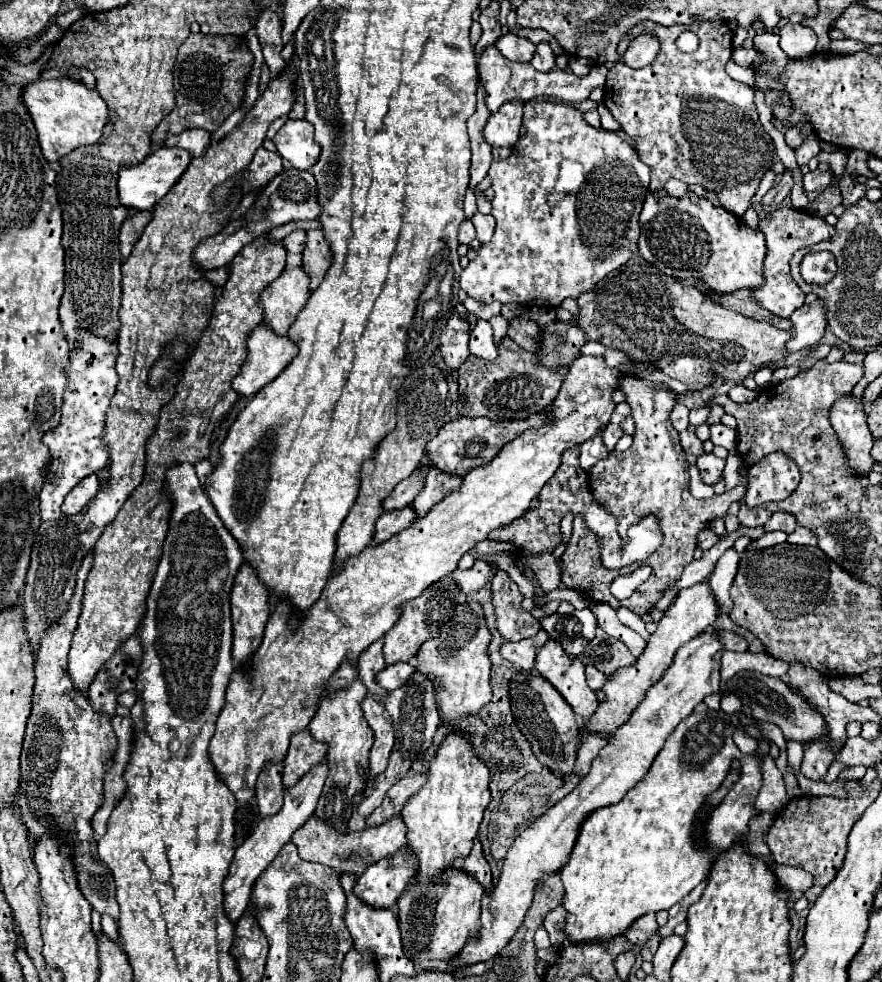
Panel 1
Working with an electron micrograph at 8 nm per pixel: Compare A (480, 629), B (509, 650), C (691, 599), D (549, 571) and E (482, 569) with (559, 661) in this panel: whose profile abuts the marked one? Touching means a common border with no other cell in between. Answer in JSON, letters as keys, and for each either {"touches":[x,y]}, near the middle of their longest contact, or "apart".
{"A":"apart","B":{"touches":[537,653]},"C":{"touches":[591,715]},"D":"apart","E":"apart"}

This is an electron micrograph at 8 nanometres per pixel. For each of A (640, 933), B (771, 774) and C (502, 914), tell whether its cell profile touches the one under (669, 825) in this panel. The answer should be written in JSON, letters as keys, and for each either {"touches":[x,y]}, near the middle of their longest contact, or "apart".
{"A":{"touches":[637,919]},"B":{"touches":[761,783]},"C":{"touches":[625,793]}}

